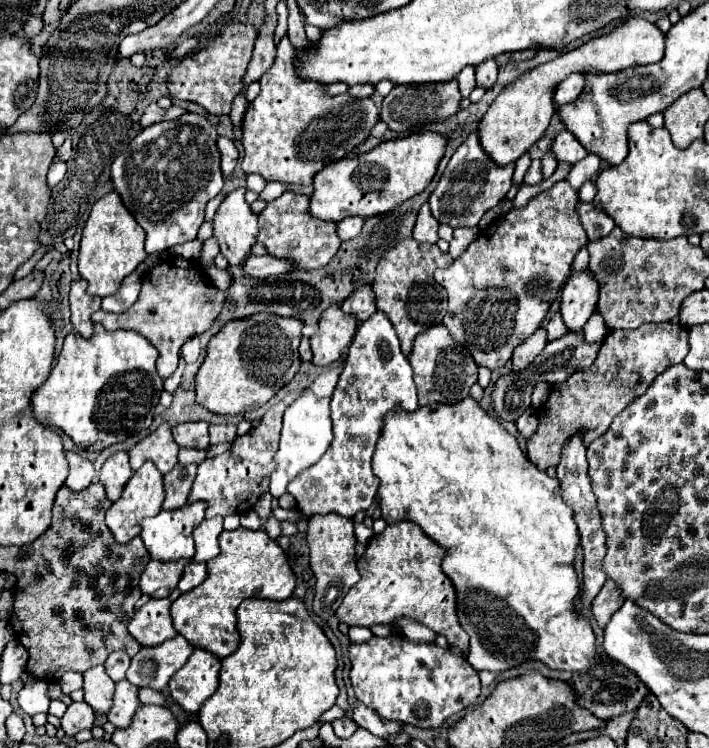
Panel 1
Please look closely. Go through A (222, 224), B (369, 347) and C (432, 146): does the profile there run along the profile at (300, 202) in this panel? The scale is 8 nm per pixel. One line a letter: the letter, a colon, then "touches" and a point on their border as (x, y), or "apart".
A: touches (258, 227)
B: apart
C: touches (318, 217)

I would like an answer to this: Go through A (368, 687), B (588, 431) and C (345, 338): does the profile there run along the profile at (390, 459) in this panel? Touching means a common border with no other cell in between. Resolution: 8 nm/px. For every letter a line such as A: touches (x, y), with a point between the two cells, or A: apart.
A: touches (469, 663)
B: touches (529, 459)
C: apart

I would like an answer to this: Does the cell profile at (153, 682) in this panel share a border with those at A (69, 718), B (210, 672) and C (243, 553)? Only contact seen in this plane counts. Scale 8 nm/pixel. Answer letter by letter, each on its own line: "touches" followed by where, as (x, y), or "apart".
A: apart
B: touches (179, 669)
C: touches (186, 640)

